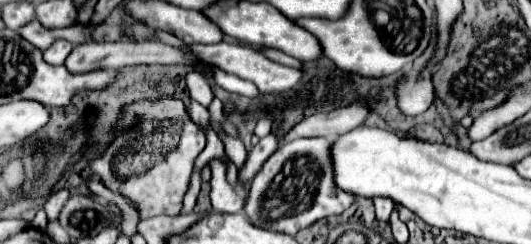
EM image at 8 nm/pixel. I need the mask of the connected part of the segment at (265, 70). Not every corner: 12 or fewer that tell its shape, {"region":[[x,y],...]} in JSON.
{"region":[[189,45],[205,63],[281,93],[301,71],[269,61],[249,45]]}

